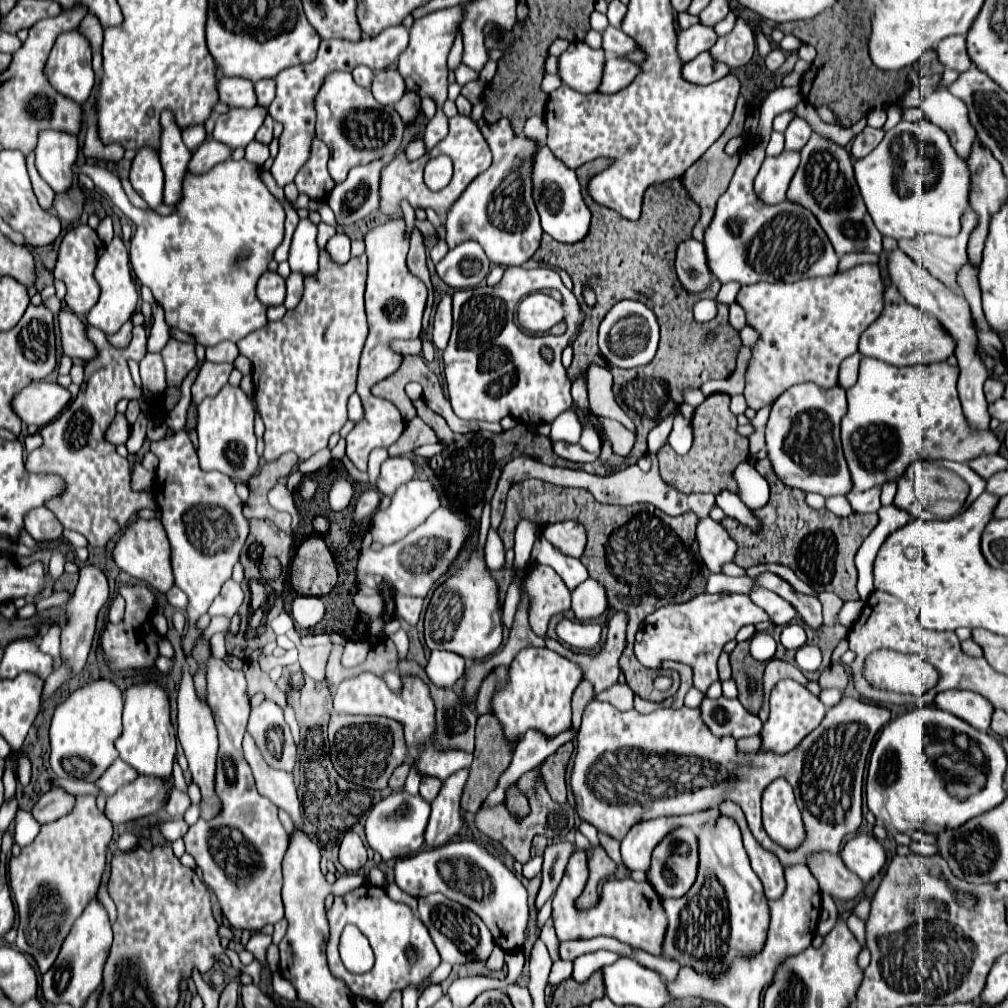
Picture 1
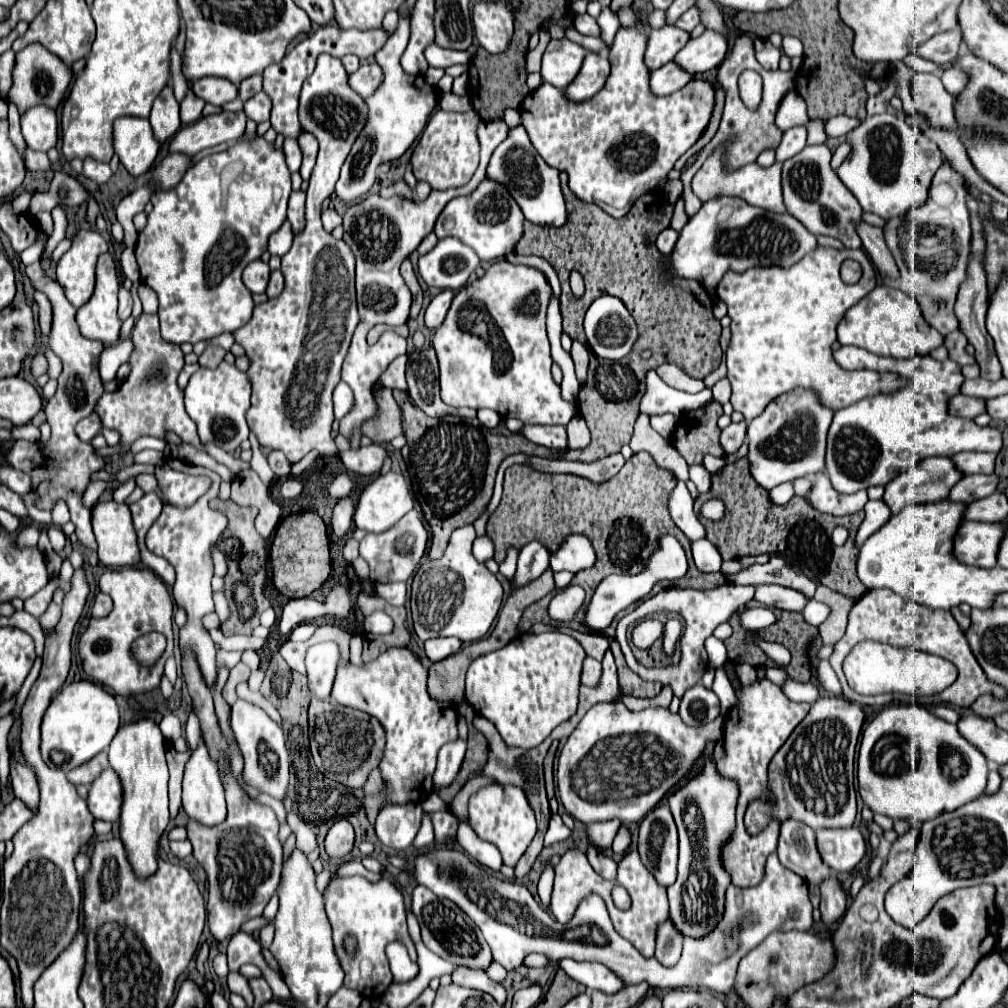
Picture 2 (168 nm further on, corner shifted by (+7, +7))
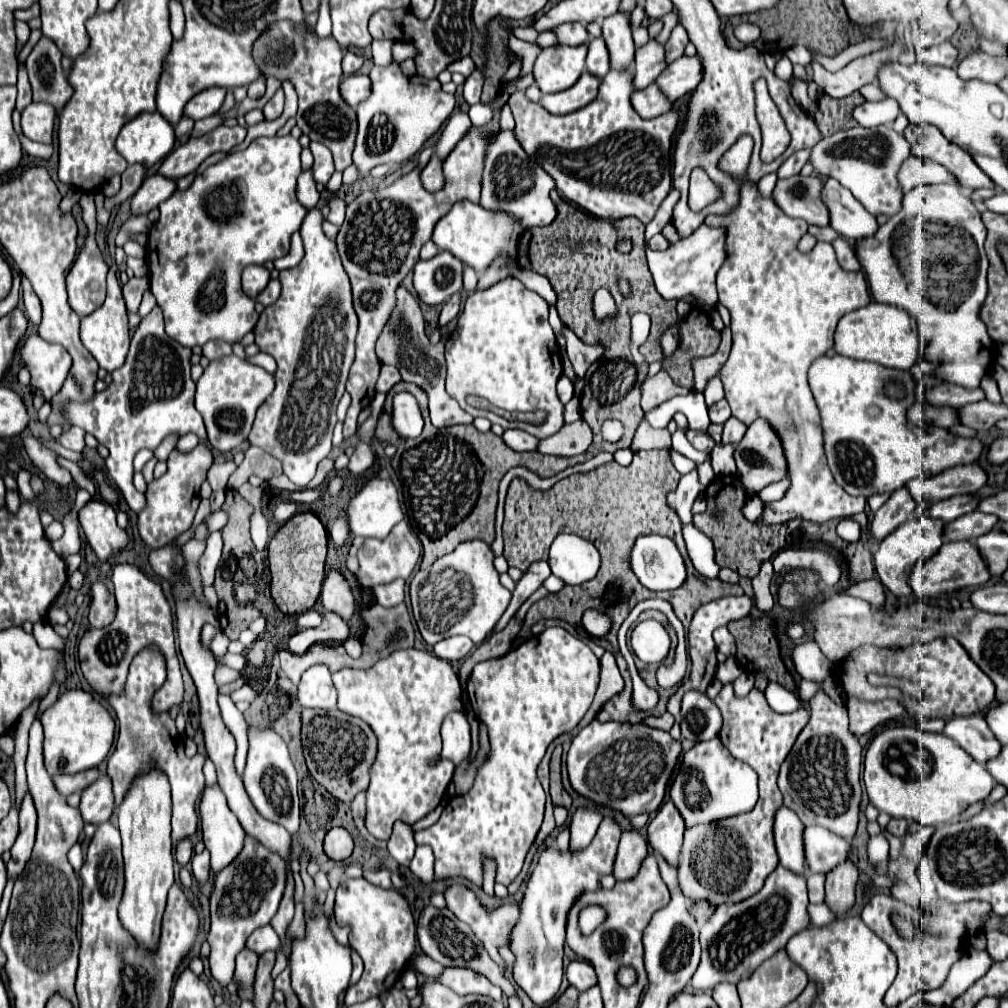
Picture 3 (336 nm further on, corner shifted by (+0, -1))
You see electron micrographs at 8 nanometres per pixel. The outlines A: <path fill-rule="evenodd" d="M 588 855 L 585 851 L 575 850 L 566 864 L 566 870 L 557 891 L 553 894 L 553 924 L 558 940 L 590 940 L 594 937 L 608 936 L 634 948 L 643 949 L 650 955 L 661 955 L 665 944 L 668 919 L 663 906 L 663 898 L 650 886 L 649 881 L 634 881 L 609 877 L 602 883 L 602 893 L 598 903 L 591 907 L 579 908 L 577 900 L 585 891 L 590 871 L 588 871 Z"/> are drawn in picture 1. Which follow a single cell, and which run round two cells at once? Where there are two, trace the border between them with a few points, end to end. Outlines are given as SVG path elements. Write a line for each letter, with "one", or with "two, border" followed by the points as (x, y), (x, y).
A: one

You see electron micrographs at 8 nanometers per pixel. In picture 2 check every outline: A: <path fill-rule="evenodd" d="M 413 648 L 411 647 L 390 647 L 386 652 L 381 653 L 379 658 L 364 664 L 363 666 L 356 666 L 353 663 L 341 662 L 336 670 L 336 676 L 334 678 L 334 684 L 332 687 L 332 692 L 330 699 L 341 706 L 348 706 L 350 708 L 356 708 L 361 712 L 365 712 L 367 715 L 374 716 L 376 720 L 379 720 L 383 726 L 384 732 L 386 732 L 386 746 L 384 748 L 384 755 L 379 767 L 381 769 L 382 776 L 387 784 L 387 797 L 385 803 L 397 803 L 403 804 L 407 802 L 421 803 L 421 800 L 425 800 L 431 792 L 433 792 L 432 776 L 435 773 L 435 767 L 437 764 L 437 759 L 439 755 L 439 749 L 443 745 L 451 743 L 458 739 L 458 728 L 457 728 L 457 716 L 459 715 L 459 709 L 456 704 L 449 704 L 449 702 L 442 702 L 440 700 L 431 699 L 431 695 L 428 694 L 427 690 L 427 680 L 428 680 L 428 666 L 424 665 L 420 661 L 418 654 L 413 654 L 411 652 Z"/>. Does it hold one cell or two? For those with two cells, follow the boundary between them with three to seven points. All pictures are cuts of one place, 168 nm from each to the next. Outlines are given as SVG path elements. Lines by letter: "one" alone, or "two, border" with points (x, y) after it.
A: one

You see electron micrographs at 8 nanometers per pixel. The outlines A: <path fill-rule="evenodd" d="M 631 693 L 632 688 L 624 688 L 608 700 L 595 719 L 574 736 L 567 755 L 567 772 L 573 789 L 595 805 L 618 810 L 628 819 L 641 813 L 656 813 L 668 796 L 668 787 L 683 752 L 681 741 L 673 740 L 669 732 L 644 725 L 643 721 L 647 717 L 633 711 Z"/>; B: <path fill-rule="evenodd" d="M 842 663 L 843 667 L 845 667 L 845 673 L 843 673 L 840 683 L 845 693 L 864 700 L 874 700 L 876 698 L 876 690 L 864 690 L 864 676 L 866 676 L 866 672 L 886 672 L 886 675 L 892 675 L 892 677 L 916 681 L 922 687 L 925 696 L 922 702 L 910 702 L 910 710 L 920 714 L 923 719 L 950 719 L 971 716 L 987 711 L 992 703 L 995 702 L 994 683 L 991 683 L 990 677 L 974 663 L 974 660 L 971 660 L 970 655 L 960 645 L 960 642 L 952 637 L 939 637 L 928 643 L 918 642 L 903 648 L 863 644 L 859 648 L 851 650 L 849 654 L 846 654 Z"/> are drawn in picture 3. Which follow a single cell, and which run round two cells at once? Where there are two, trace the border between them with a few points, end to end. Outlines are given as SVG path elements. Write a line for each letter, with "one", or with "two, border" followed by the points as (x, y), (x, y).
A: two, border (595, 719), (600, 721), (613, 720), (627, 723), (642, 723)
B: one

